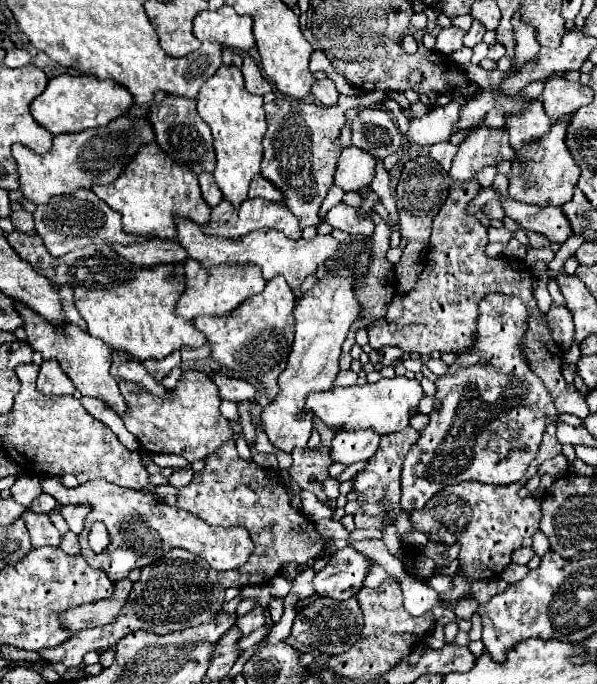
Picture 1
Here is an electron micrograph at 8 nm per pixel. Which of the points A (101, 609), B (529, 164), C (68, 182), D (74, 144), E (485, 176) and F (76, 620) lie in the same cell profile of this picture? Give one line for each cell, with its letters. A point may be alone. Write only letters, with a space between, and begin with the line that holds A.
A F
B
C D
E

